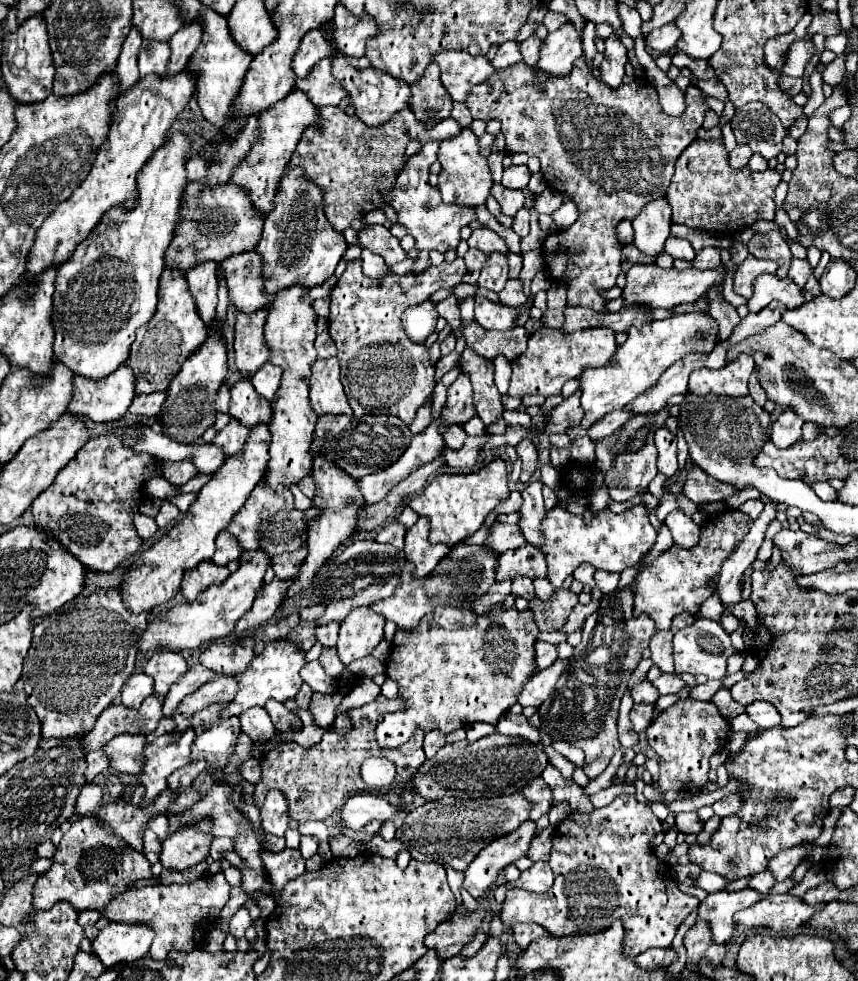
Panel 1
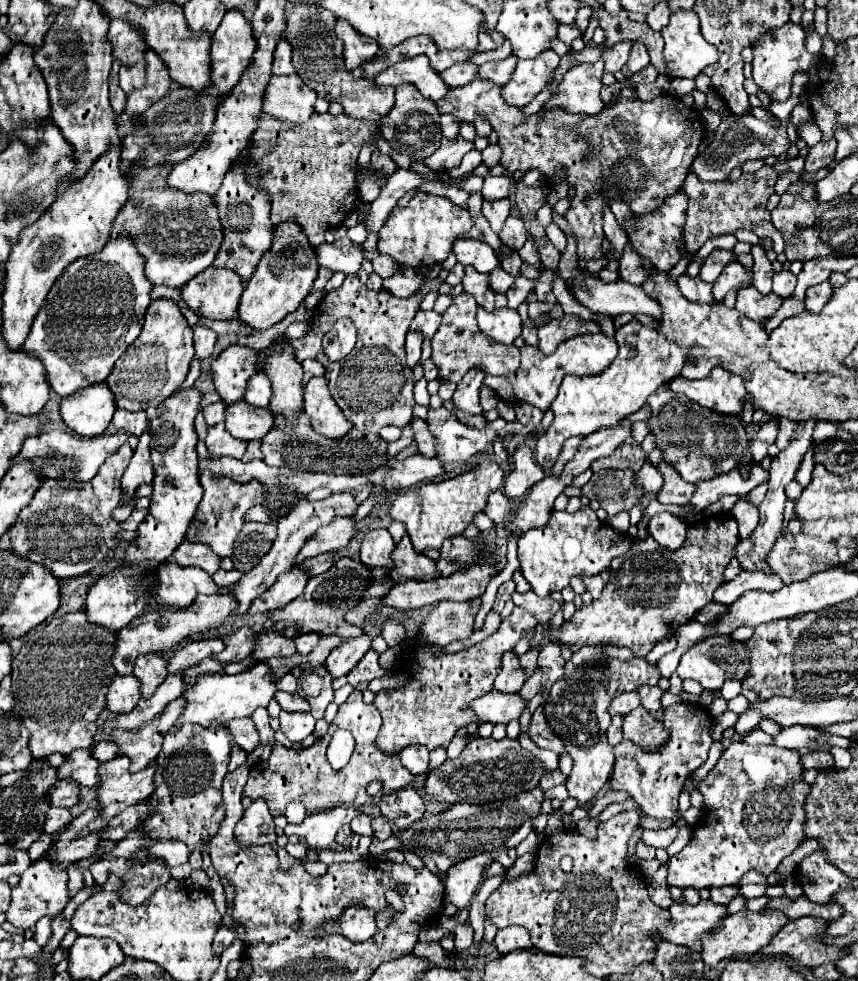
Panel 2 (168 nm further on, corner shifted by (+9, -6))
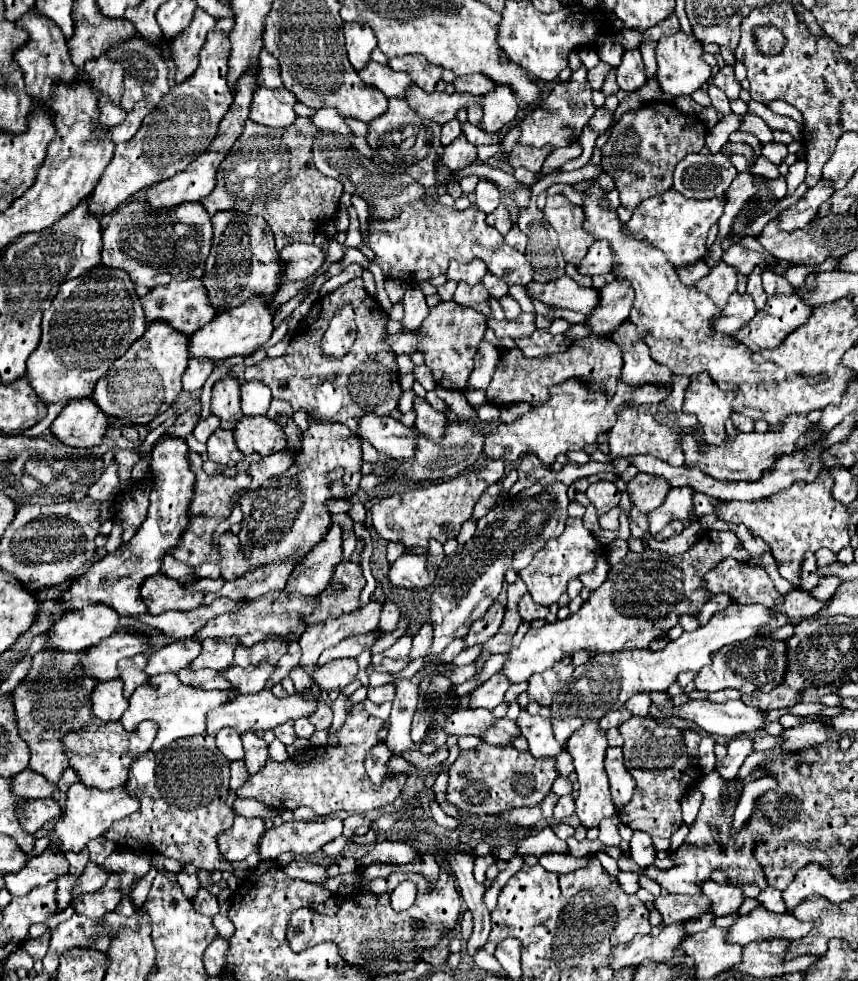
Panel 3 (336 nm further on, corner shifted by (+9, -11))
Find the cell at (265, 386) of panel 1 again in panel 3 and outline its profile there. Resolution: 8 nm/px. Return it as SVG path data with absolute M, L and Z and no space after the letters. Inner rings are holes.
M246 381L242 385L242 411L244 415L266 415L272 395L268 385L260 381Z

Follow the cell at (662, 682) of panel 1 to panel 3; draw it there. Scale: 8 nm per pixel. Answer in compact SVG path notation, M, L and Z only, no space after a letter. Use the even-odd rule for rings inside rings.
M636 693L634 697L630 697L626 703L624 703L624 707L632 713L632 715L648 715L648 711L650 711L650 705L652 705L652 701L650 701L650 695L648 693Z

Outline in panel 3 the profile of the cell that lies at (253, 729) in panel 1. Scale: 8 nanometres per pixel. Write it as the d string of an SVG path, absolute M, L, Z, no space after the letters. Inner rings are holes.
M224 727L216 735L216 747L226 755L228 761L244 759L244 747L240 741L240 733L236 733L232 727Z

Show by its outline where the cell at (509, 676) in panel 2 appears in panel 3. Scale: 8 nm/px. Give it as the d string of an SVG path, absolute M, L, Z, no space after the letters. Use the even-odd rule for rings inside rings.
M500 671L494 673L484 685L480 685L470 699L470 707L484 707L484 709L494 709L496 705L500 705L504 701L504 695L510 687L508 677Z

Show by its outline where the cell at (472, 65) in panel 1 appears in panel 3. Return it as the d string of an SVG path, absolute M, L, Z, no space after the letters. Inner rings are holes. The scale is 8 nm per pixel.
M370 61L368 67L364 67L364 71L360 71L358 75L364 83L380 89L388 97L394 97L394 95L404 97L408 87L414 85L414 81L408 73L392 71L388 65L378 65L374 61Z

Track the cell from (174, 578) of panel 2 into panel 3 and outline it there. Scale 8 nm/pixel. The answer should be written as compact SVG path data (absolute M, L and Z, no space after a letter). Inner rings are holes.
M162 573L152 575L152 579L146 579L140 587L140 595L144 603L148 603L150 615L160 615L168 609L192 611L204 601L202 591L190 591L184 583L170 579Z

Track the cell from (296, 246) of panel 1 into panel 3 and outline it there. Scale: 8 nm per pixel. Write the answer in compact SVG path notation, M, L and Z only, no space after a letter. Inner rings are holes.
M254 295L252 299L248 299L248 303L216 315L210 323L196 331L196 335L190 337L190 357L200 361L220 361L234 355L252 355L270 339L274 331L274 315L276 311L272 309L272 297Z

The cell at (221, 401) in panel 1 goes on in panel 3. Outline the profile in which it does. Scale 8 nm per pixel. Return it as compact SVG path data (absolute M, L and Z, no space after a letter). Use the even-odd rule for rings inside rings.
M210 415L206 419L200 419L196 429L194 429L194 437L200 441L200 443L206 443L208 437L220 427L220 419L216 415Z

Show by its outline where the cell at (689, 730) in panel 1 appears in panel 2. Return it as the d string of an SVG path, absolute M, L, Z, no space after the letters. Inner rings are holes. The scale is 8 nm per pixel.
M680 702L666 708L664 726L668 728L669 739L656 752L644 752L630 740L622 740L618 746L614 746L614 768L610 776L610 790L628 792L628 796L640 806L640 810L646 816L654 818L670 818L678 810L678 796L684 786L684 780L688 778L688 774L692 774L706 762L712 744L712 716L698 704Z

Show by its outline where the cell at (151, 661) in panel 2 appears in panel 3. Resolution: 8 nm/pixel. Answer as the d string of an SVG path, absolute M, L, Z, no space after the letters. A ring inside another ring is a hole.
M136 655L132 659L122 659L120 661L120 677L124 681L124 697L126 699L132 697L136 687L150 683L150 677L144 671L146 665L148 665L146 655Z

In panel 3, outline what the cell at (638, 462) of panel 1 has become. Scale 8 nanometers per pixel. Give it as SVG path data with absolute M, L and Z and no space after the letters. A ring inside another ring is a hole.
M596 481L586 489L590 503L596 507L598 515L608 513L620 505L620 491L612 481Z

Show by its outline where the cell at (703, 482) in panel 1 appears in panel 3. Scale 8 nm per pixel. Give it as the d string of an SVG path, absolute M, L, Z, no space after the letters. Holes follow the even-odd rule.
M638 473L628 483L630 499L644 513L654 511L656 507L660 507L670 489L672 487L670 487L670 483L664 477L656 477L656 475L648 475L648 473Z

